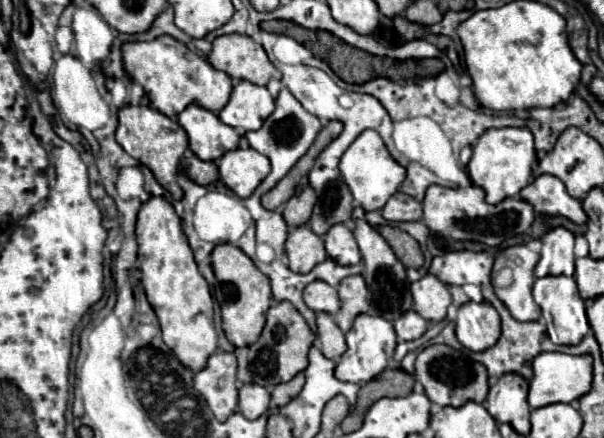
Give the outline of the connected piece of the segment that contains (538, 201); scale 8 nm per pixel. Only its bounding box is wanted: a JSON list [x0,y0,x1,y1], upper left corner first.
[520,174,588,224]

